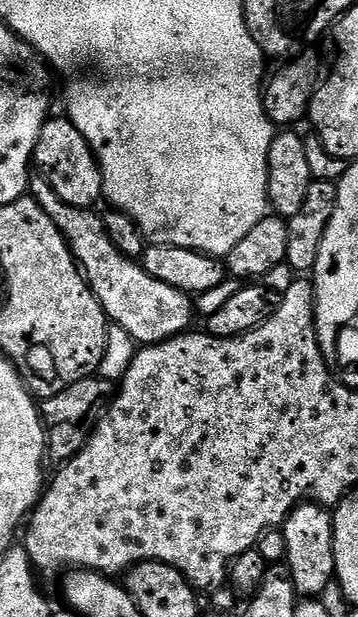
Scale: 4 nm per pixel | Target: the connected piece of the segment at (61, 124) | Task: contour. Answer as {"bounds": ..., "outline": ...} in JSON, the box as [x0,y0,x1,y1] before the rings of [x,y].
{"bounds":[33,116,104,210],"outline":[[[66,116],[48,119],[43,123],[43,130],[39,136],[39,142],[35,148],[33,165],[45,178],[49,187],[65,203],[69,203],[78,209],[90,210],[104,196],[103,172],[99,170],[99,162],[91,145],[77,131],[77,127]]]}

